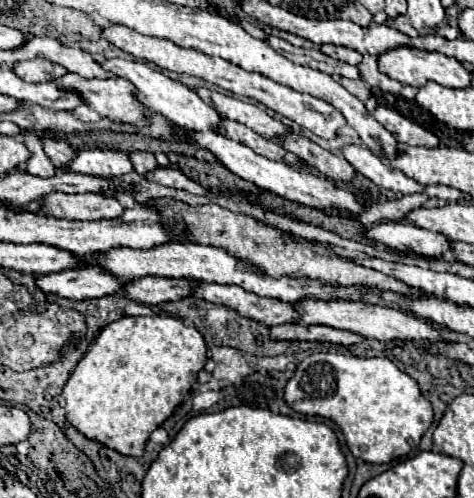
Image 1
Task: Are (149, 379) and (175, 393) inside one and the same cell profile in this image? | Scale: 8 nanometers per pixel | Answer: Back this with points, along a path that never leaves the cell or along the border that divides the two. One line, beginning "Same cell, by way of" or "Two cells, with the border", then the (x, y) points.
Same cell, by way of (162, 388)

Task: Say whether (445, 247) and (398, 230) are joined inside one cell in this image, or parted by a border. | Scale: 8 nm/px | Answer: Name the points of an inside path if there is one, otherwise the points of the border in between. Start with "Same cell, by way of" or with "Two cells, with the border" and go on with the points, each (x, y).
Same cell, by way of (423, 235)

